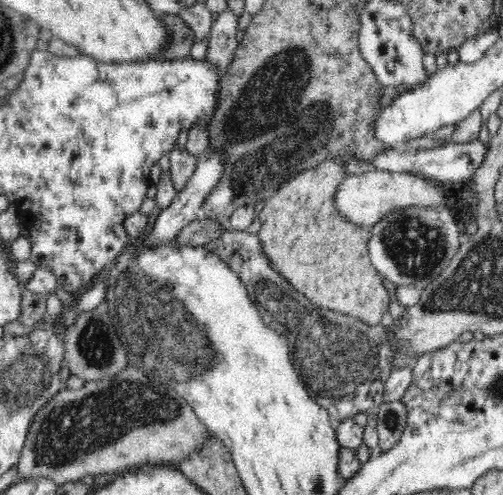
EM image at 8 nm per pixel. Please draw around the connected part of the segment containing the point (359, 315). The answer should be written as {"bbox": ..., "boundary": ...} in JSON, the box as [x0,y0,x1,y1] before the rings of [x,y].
{"bbox":[257,158,391,326],"boundary":[[[341,158],[327,159],[319,165],[303,169],[265,199],[263,208],[257,215],[261,220],[257,235],[261,239],[263,253],[270,259],[271,265],[295,290],[315,303],[316,307],[351,316],[368,326],[377,326],[387,321],[391,302],[387,288],[383,287],[383,278],[370,260],[370,230],[343,219],[335,207],[335,194],[339,190],[339,184],[348,175],[341,167]]]}

